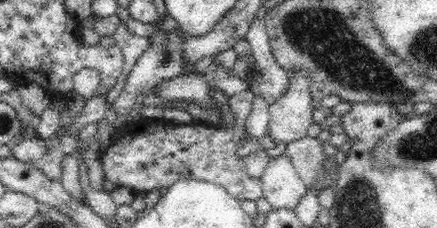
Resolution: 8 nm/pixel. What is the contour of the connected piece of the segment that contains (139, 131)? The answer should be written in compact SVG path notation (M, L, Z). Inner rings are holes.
M248 89L234 96L231 100L234 121L229 126L217 121L206 127L196 121L179 124L166 119L125 124L113 133L109 149L101 153L103 171L114 186L130 187L138 194L168 187L175 179L192 178L216 183L240 201L258 200L263 197L261 181L246 175L243 161L236 154L254 101Z

